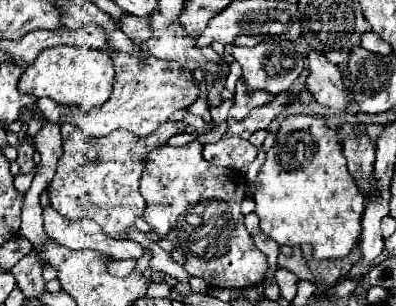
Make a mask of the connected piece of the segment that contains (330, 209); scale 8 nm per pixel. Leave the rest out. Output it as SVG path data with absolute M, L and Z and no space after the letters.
M293 114L285 118L279 126L277 140L267 152L267 160L261 166L255 180L255 214L259 216L259 228L263 234L273 238L277 244L285 246L313 246L313 260L335 260L345 258L361 238L361 218L365 210L365 196L357 188L353 176L347 170L347 160L343 156L337 134L325 124L323 118Z

